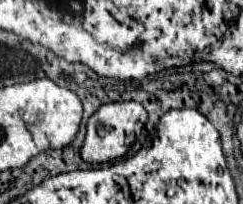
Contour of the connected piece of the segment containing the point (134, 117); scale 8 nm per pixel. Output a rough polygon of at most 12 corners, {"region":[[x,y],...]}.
{"region":[[136,101],[102,105],[86,123],[80,157],[108,163],[124,157],[142,131]]}

